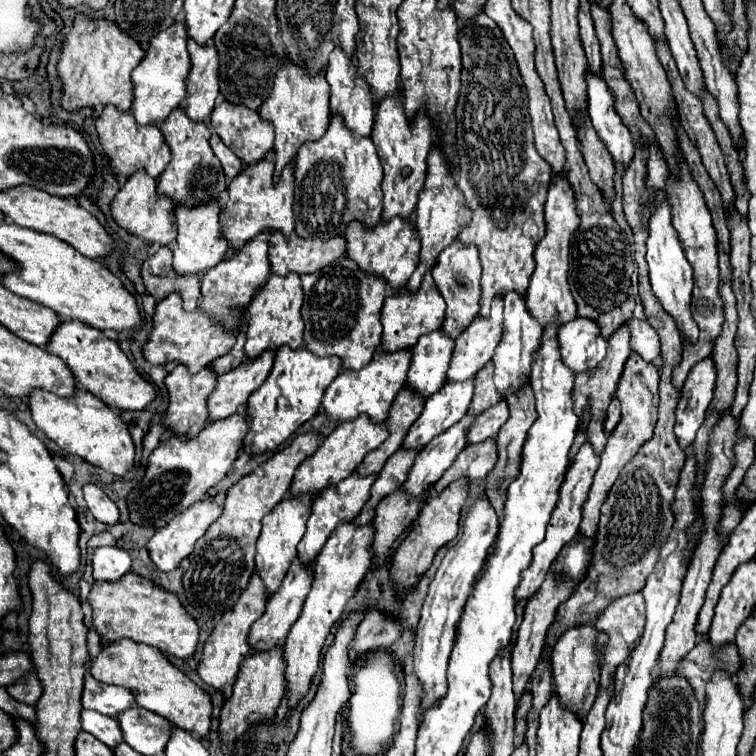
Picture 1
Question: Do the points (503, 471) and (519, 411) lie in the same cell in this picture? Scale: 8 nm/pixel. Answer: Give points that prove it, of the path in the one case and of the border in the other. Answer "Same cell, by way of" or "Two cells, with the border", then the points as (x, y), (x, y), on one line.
Same cell, by way of (509, 469)

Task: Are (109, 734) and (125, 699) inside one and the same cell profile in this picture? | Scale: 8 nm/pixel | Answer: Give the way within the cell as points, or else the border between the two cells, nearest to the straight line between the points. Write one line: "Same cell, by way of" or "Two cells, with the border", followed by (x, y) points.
Two cells, with the border (83, 709), (96, 710), (96, 712), (100, 712), (100, 714), (105, 714), (106, 716), (112, 718), (117, 717)

